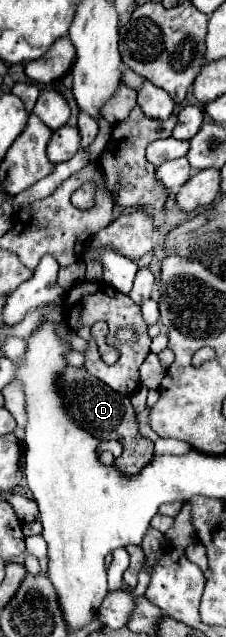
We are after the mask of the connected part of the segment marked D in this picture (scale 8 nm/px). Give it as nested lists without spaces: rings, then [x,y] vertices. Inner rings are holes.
[[[67,366],[63,370],[59,382],[61,382],[63,394],[65,394],[65,406],[69,406],[69,412],[73,414],[73,418],[77,418],[77,422],[81,422],[81,426],[85,426],[85,430],[89,430],[95,438],[101,438],[101,440],[121,440],[123,442],[125,450],[115,460],[115,466],[121,472],[133,474],[133,472],[141,470],[145,464],[149,464],[149,460],[153,458],[153,442],[149,438],[141,436],[141,432],[139,432],[139,422],[135,418],[135,408],[131,404],[131,396],[117,394],[103,382],[97,382],[97,378],[93,378],[85,368]]]

